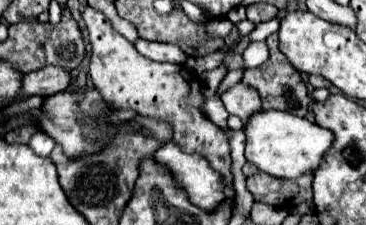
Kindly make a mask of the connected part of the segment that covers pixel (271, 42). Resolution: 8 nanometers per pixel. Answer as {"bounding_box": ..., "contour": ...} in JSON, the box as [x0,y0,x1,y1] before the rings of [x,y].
{"bounding_box":[242,34,310,116],"contour":[[[270,34],[268,36],[268,48],[270,48],[270,58],[258,66],[258,68],[250,68],[244,72],[242,82],[248,86],[254,86],[260,92],[260,100],[262,100],[262,108],[264,110],[284,110],[290,112],[294,116],[306,116],[308,106],[310,106],[310,96],[308,96],[308,88],[304,84],[304,80],[300,78],[298,70],[292,68],[292,64],[288,62],[288,58],[280,52],[278,48],[278,34]]]}

